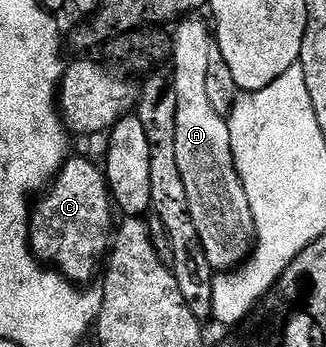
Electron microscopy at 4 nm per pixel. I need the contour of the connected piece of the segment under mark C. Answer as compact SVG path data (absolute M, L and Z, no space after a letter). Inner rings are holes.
M69 157L30 210L28 244L37 262L73 284L88 282L95 274L97 277L114 233L112 210L114 214L114 203L108 193L108 179L104 177L103 169L84 158Z

